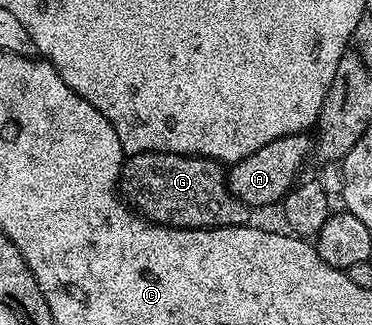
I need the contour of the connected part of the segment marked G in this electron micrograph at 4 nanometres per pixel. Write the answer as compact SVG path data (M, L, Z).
M141 152L140 154L132 154L124 161L123 176L119 179L119 188L122 197L142 217L148 222L156 222L159 226L172 226L173 228L181 228L182 230L205 230L212 226L246 226L252 221L252 211L241 199L233 196L233 192L227 186L227 170L224 163L218 162L215 158L202 158L200 154L170 154L169 152Z

